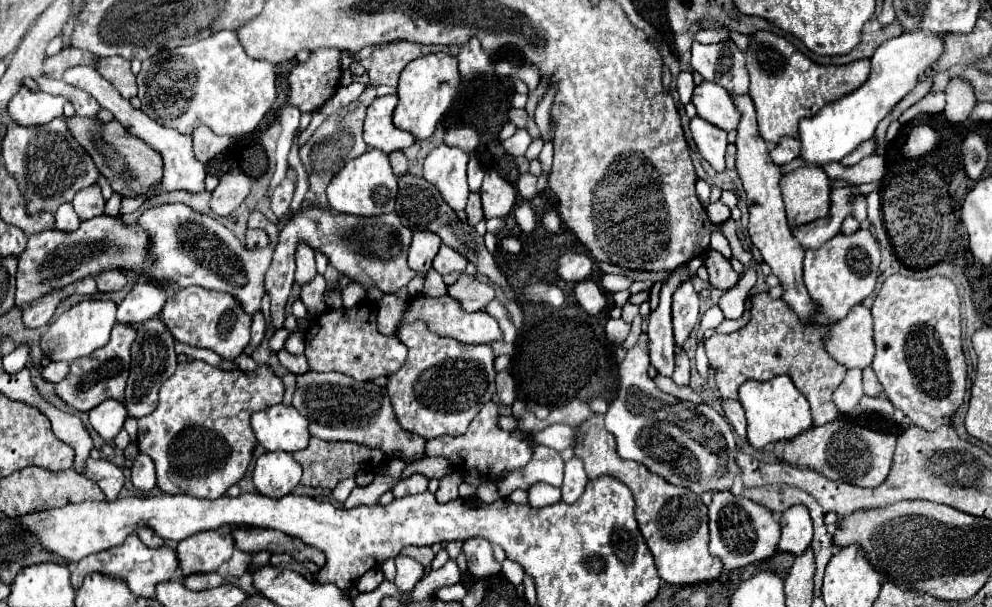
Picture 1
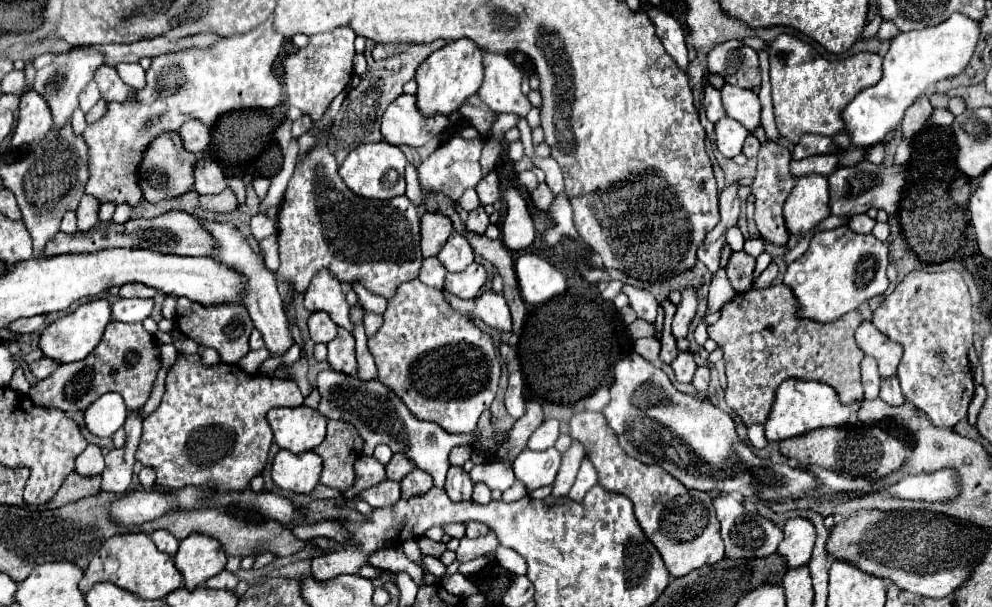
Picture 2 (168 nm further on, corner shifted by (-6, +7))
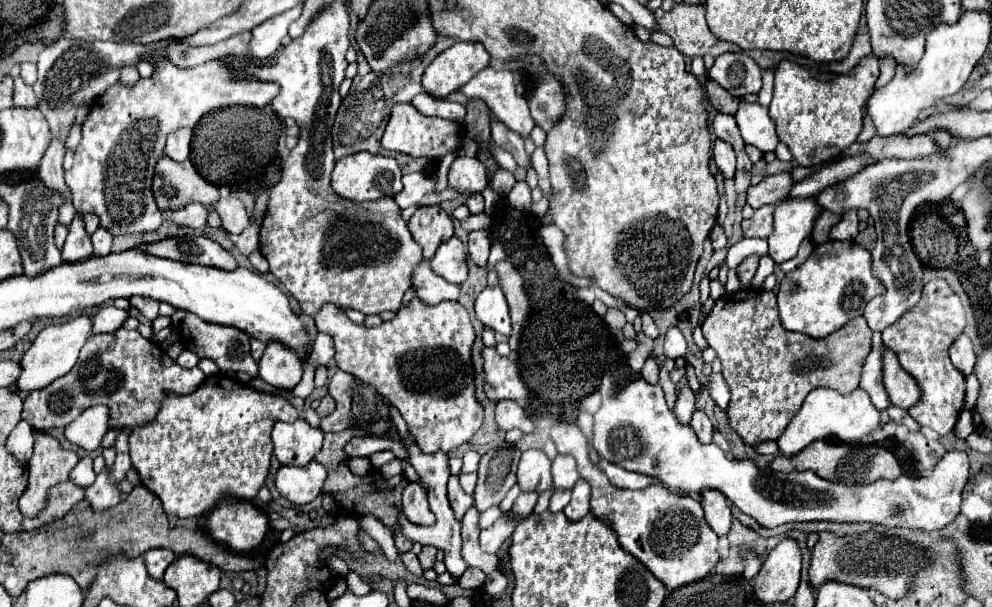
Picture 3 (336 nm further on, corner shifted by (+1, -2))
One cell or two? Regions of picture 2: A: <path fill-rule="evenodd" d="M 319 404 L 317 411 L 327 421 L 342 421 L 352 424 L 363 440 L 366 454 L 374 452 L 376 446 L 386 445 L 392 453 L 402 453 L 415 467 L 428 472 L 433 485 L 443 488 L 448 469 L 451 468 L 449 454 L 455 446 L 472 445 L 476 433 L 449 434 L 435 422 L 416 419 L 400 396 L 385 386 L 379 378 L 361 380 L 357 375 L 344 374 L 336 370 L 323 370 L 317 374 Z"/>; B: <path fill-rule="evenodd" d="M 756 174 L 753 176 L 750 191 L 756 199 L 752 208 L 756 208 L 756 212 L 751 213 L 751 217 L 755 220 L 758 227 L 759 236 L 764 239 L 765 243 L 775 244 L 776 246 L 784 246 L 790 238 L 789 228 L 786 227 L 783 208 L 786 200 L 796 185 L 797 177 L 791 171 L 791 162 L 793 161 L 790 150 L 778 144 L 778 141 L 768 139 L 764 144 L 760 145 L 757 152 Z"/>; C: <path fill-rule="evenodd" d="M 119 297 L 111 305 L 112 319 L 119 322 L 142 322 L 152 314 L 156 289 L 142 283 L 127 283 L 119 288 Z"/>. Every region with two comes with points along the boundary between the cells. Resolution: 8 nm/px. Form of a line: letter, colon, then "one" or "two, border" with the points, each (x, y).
A: one
B: one
C: two, border (119, 297), (136, 297), (152, 297)

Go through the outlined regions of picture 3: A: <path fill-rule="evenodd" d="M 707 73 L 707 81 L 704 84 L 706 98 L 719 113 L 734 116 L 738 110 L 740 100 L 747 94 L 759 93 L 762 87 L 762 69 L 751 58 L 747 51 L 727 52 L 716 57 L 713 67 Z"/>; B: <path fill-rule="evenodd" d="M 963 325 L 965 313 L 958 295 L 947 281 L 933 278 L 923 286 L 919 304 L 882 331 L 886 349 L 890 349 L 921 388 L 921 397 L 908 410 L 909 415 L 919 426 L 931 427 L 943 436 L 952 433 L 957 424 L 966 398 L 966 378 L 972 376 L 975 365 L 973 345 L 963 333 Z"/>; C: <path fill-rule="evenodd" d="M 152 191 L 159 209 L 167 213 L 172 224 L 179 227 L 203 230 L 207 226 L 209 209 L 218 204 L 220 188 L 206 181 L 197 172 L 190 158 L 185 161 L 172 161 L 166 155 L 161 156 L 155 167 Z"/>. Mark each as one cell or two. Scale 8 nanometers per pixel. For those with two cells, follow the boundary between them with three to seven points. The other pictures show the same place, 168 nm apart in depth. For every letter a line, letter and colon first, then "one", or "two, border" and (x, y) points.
A: two, border (707, 79), (714, 80), (740, 99)
B: two, border (962, 332), (948, 347), (948, 354), (950, 361), (966, 377)
C: two, border (208, 209), (203, 204), (189, 203), (183, 208), (170, 210), (167, 213)

